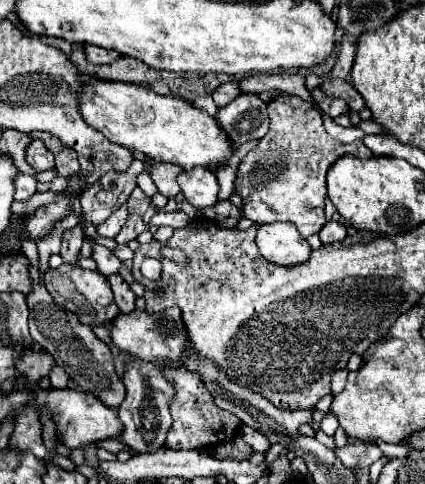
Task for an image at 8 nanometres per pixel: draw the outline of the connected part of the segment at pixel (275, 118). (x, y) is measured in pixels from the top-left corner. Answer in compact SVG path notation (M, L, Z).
M279 94L267 104L271 128L253 150L241 160L235 180L235 192L243 198L243 216L255 224L291 222L303 238L317 234L325 220L325 174L341 156L357 156L361 160L373 158L373 152L363 142L341 144L333 140L325 128L323 118L309 102L293 94Z

